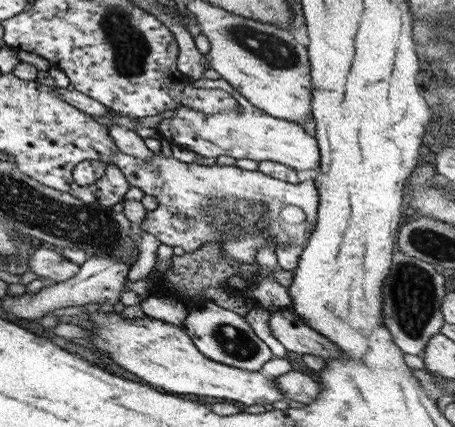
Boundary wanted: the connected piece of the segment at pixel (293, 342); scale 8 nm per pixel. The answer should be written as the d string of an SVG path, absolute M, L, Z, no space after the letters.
M284 310L273 313L268 320L268 326L272 336L290 352L297 352L301 355L314 354L324 359L344 355L332 340L312 330L292 311Z

